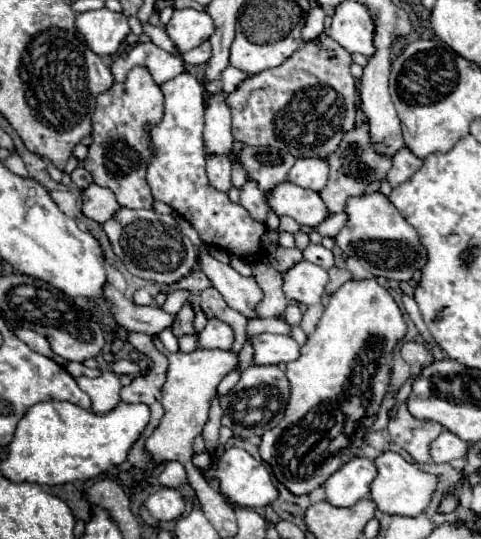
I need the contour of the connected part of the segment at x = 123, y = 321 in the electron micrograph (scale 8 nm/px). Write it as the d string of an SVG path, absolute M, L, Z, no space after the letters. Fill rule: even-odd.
M104 283L102 299L110 303L110 311L116 323L128 331L140 331L146 335L158 335L172 325L172 315L160 307L140 307L128 301L112 283Z

